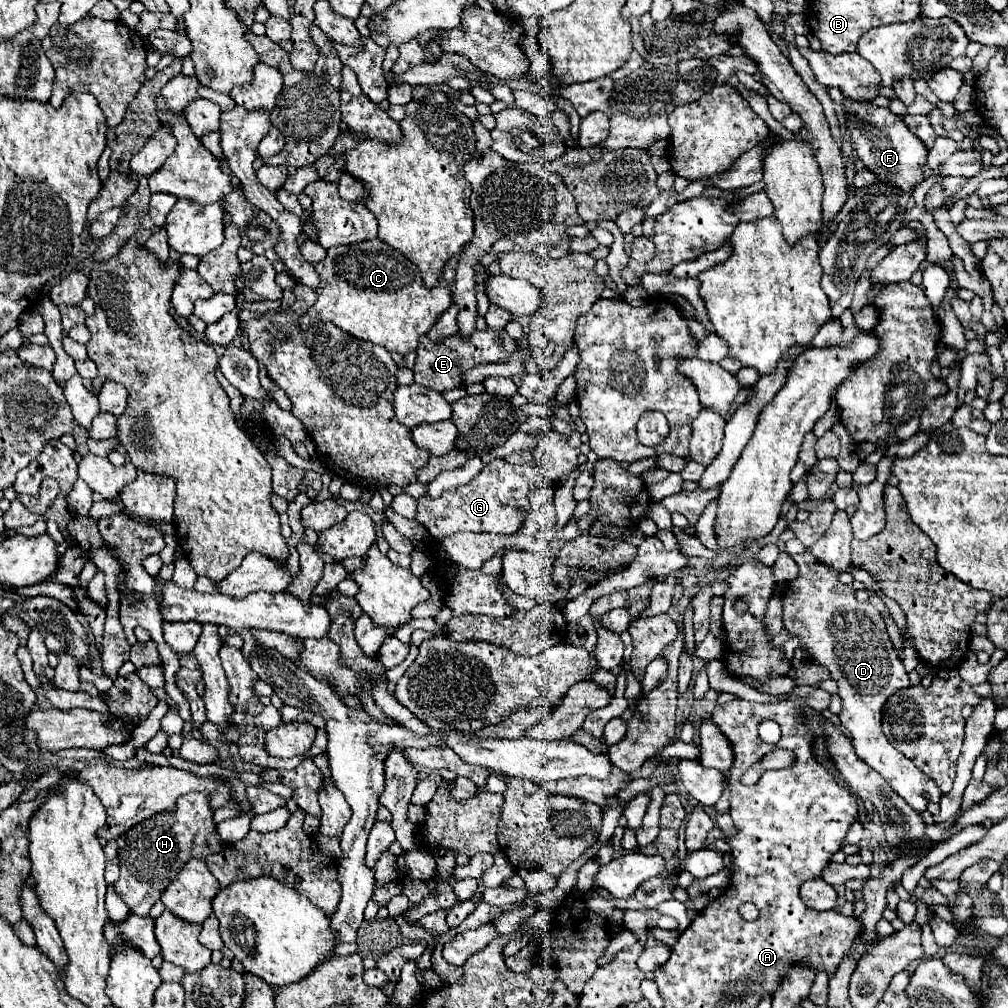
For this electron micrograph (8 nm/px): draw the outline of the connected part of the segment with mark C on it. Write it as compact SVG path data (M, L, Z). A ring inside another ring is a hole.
M379 238L333 246L315 270L319 274L319 286L315 290L317 302L300 317L300 326L310 327L314 318L333 322L347 334L379 344L401 356L417 350L419 336L427 334L437 316L451 306L447 286L439 284L427 290L417 266L403 254L395 256L391 246Z

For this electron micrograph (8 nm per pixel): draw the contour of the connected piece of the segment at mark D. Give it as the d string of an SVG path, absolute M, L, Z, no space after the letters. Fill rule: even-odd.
M809 552L793 558L799 566L799 576L783 594L783 620L787 630L791 636L799 636L801 646L811 656L810 660L825 666L831 672L831 678L839 684L837 694L843 700L839 720L851 734L857 756L877 770L913 810L925 812L929 802L939 802L939 786L927 778L911 758L895 750L881 730L881 712L889 696L893 696L895 690L911 686L903 662L887 636L881 614L873 604L857 602L853 588L839 582L839 572L815 560Z

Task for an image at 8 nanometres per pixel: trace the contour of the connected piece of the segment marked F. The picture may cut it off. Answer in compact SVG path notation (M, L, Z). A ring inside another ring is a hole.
M845 102L849 112L855 112L855 116L847 116L847 128L851 130L851 140L857 150L857 158L865 164L867 170L871 170L881 182L889 186L897 186L901 192L913 192L925 178L925 164L927 164L927 146L907 128L907 124L901 120L901 116L895 116L889 112L889 108L877 108L869 102Z

